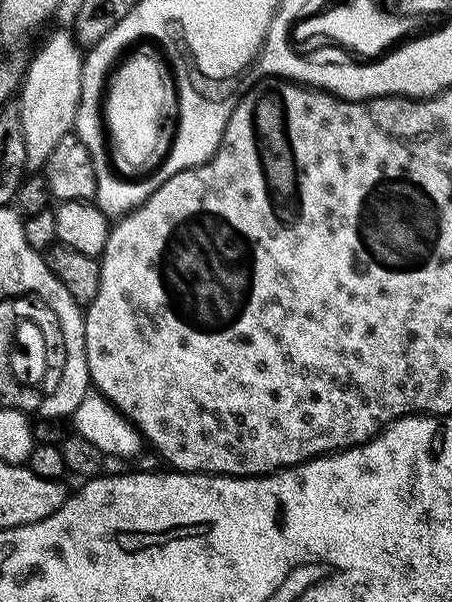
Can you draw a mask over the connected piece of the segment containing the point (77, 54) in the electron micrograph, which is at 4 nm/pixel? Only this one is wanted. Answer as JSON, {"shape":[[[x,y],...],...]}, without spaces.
{"shape":[[[64,29],[50,34],[48,42],[33,55],[28,69],[26,65],[23,70],[18,90],[22,139],[26,139],[26,163],[32,171],[43,170],[54,146],[72,133],[74,115],[78,115],[85,54],[77,45],[75,36]]]}

